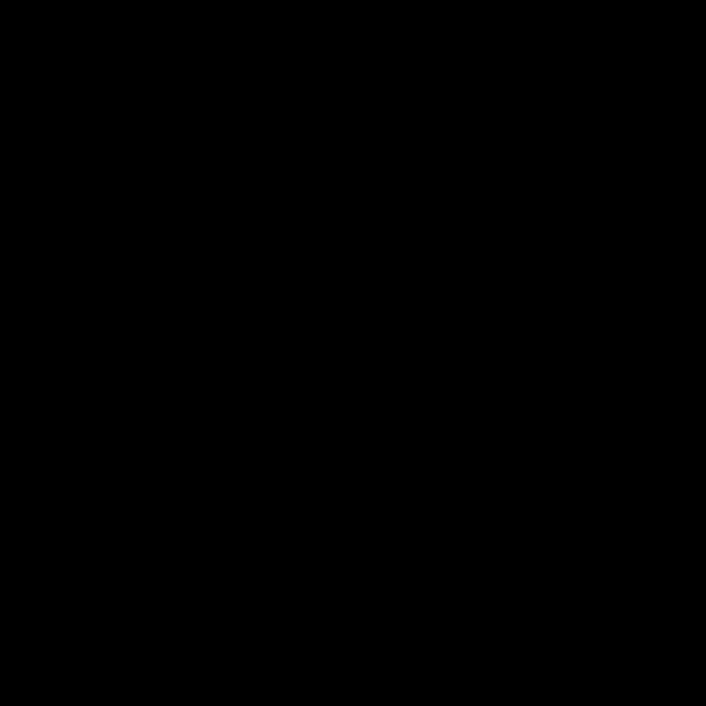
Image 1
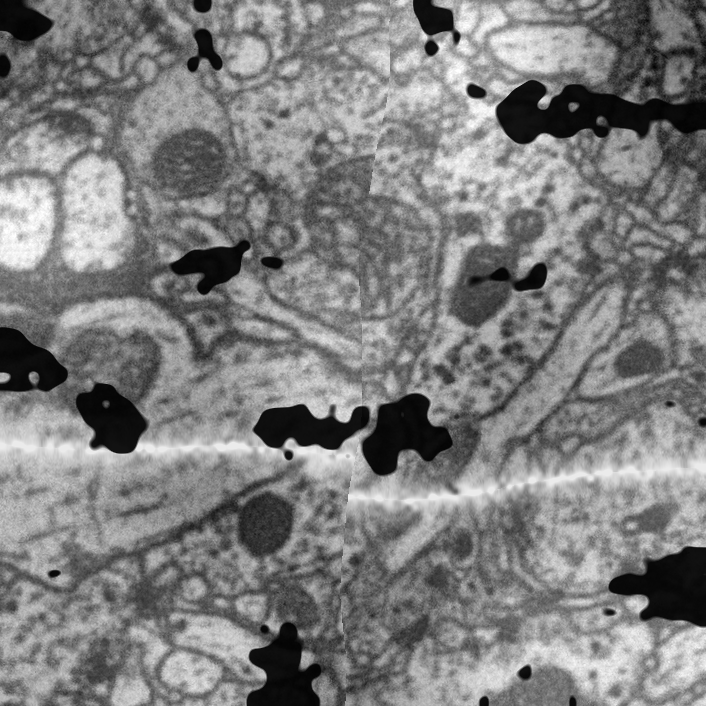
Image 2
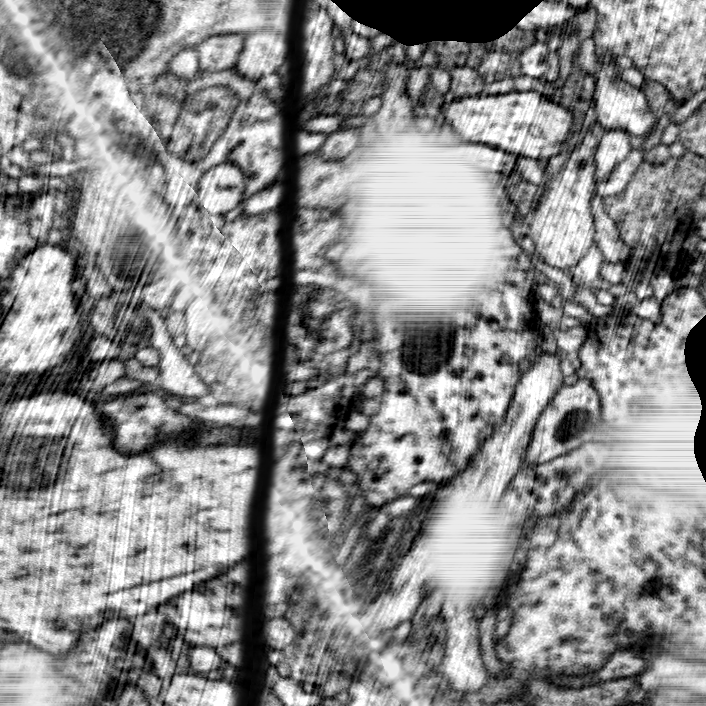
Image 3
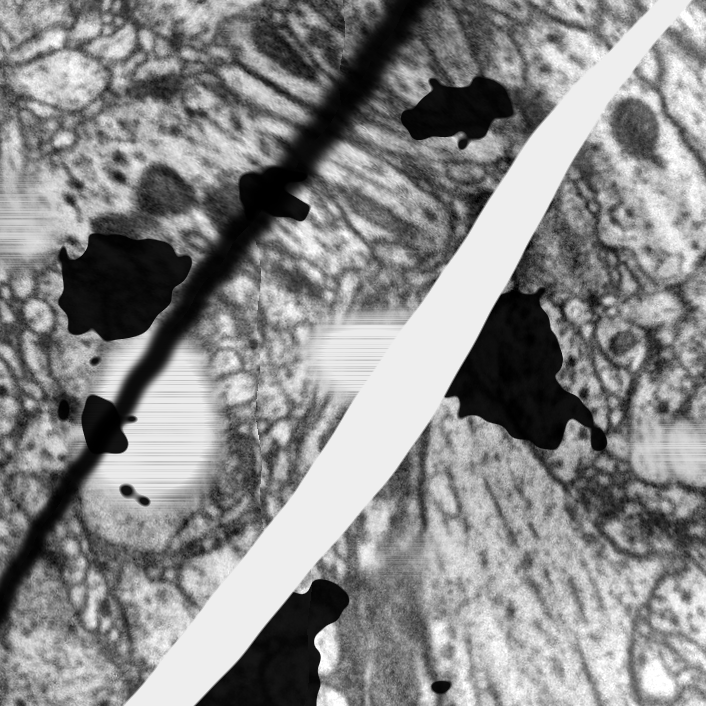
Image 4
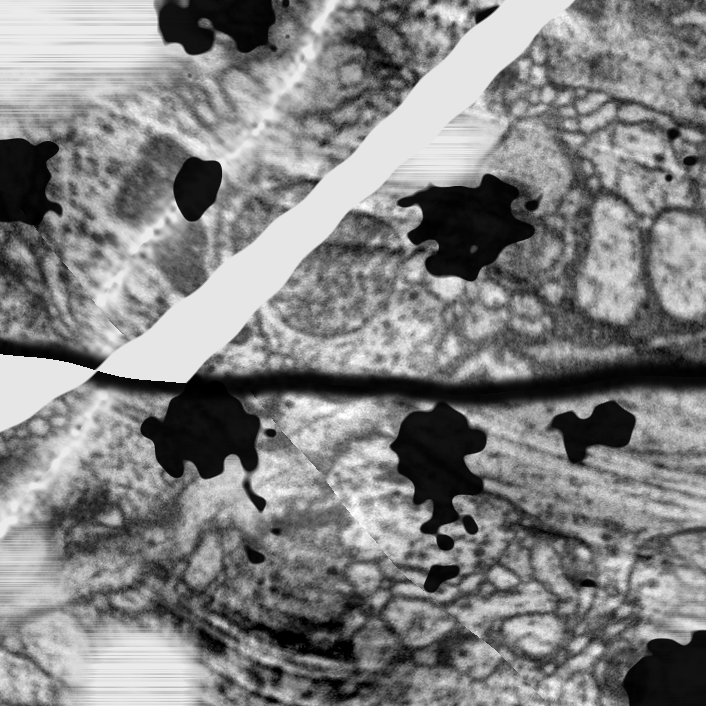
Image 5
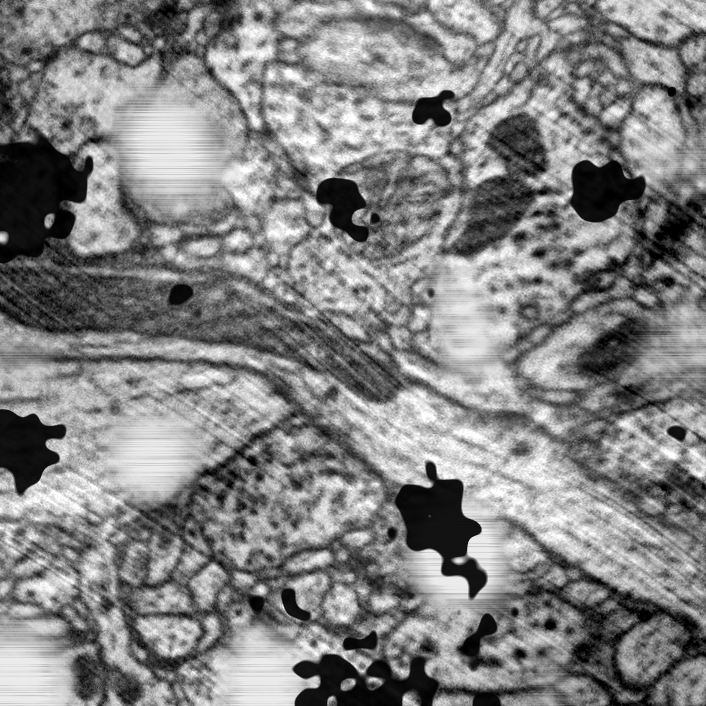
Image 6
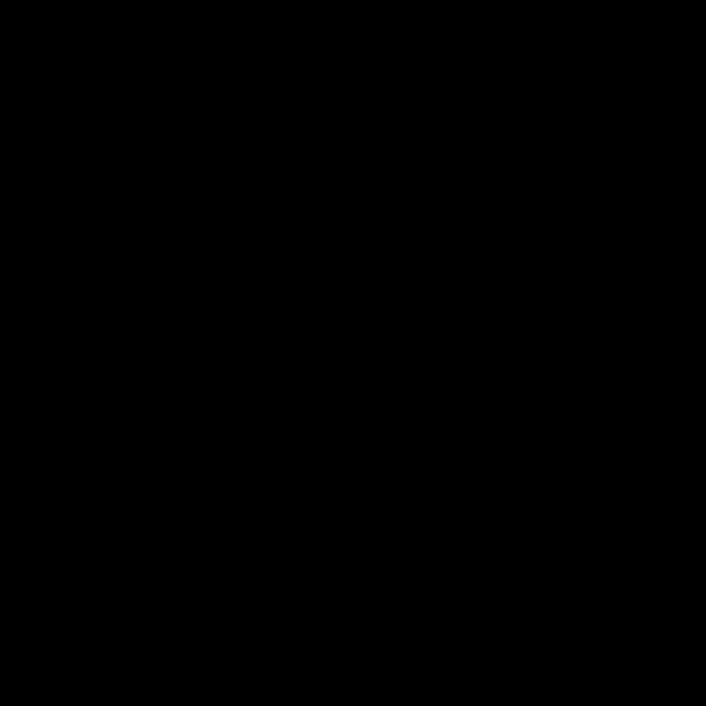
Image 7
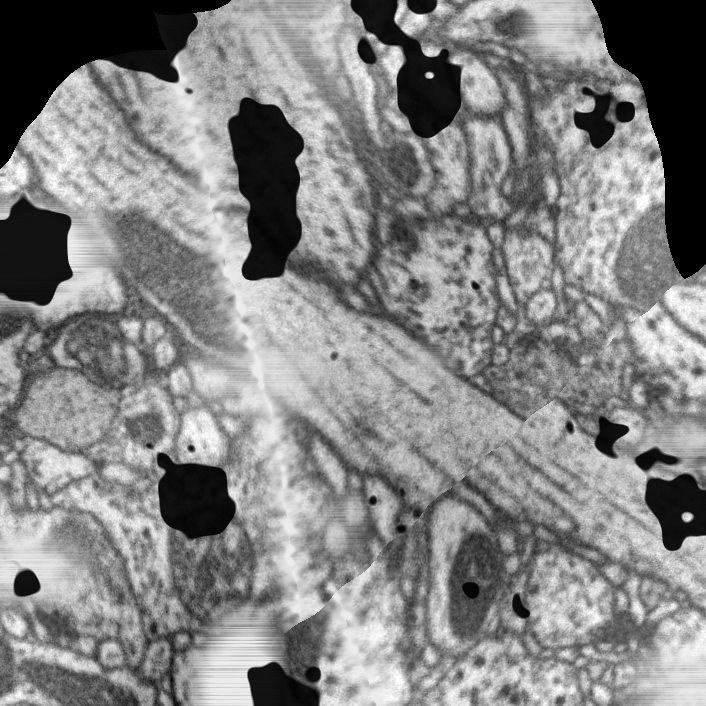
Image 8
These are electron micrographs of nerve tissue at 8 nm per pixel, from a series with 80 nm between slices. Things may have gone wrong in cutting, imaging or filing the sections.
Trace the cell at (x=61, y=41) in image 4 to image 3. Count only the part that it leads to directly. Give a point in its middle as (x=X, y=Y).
(x=614, y=252)

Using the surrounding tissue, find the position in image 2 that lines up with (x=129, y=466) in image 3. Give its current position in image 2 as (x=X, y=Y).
(x=196, y=386)

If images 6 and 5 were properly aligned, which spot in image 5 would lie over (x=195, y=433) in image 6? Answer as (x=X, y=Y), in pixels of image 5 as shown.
(x=509, y=458)

